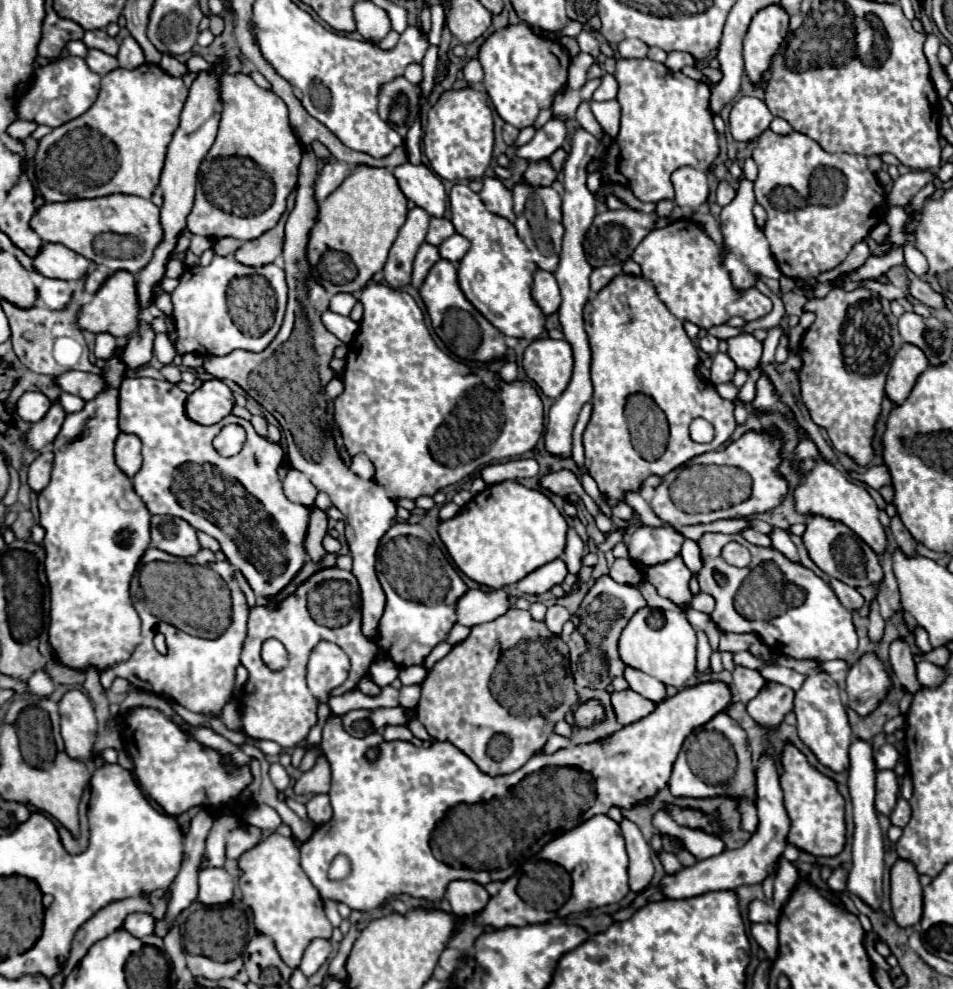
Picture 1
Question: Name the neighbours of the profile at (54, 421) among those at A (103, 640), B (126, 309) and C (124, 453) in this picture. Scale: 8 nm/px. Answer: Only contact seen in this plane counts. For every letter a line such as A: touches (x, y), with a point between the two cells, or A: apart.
A: touches (59, 430)
B: apart
C: apart

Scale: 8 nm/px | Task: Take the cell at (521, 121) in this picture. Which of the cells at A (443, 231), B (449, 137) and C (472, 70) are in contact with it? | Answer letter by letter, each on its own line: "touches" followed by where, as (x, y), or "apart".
A: apart
B: touches (489, 98)
C: touches (481, 67)

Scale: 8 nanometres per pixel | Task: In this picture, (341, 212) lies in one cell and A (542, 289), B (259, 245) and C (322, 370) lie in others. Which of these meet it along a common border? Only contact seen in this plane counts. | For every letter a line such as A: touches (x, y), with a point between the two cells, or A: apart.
A: apart
B: apart
C: touches (307, 254)

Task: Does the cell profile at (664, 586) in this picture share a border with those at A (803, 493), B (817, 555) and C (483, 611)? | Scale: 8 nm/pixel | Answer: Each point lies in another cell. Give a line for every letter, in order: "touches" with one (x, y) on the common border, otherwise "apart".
A: apart
B: apart
C: apart

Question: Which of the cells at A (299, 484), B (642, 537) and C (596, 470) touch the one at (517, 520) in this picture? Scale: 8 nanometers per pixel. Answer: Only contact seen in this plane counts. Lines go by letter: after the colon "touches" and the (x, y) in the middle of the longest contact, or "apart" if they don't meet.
A: apart
B: apart
C: apart

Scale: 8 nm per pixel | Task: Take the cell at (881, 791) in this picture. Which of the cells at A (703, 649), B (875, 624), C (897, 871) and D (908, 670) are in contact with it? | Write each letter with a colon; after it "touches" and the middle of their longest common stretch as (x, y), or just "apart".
A: apart
B: apart
C: apart
D: apart

